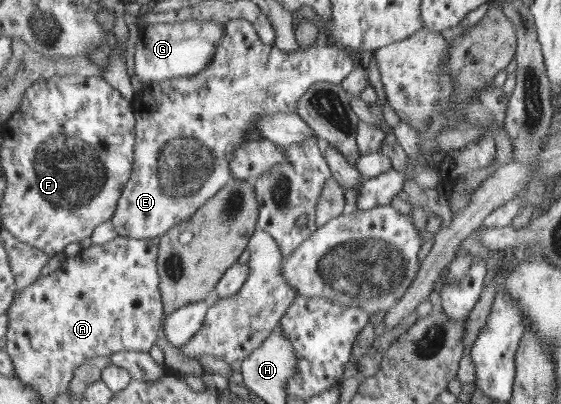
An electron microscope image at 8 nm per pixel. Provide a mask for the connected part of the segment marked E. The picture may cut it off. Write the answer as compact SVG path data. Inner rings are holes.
M245 18L230 19L226 21L226 26L227 29L225 29L225 35L223 35L223 39L221 39L221 43L219 43L217 54L205 71L191 77L171 79L161 85L150 84L146 86L146 89L136 90L137 97L133 100L137 123L134 168L132 178L129 179L129 182L125 185L123 194L121 195L121 200L116 210L116 216L112 218L119 236L131 237L134 239L159 239L179 223L191 219L192 216L200 210L201 206L204 206L208 200L211 200L221 188L225 187L226 184L232 180L231 159L233 159L233 153L235 153L237 147L241 147L245 141L249 141L246 139L247 130L255 129L255 121L257 121L259 117L263 117L263 115L267 115L267 113L297 113L297 101L305 95L311 86L318 82L341 84L357 65L355 55L352 55L352 53L348 55L347 52L345 52L345 48L337 48L337 46L329 42L319 42L316 45L309 46L305 51L297 50L291 53L281 52L277 46L273 46L273 50L269 52L269 57L267 57L265 50L263 50L263 40L261 40L255 26L253 26L249 20L245 20Z

